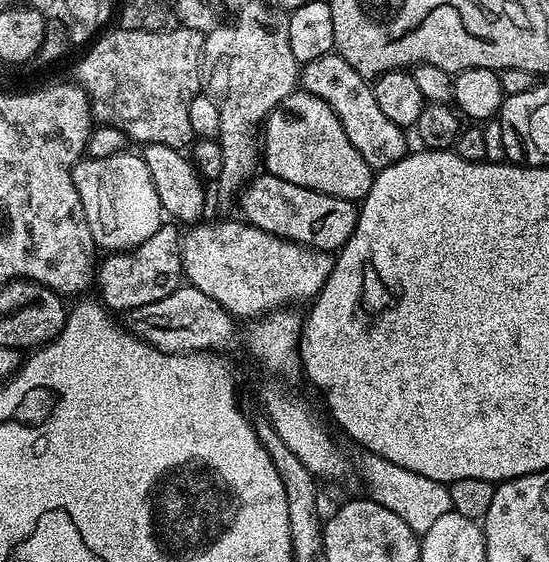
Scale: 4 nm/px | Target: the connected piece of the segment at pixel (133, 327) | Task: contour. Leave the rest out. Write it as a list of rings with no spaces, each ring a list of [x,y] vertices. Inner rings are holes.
[[[191,285],[176,287],[162,301],[150,301],[150,305],[123,312],[122,323],[145,343],[171,355],[186,355],[190,351],[220,353],[236,339],[237,320],[214,297],[206,297],[202,289]]]

